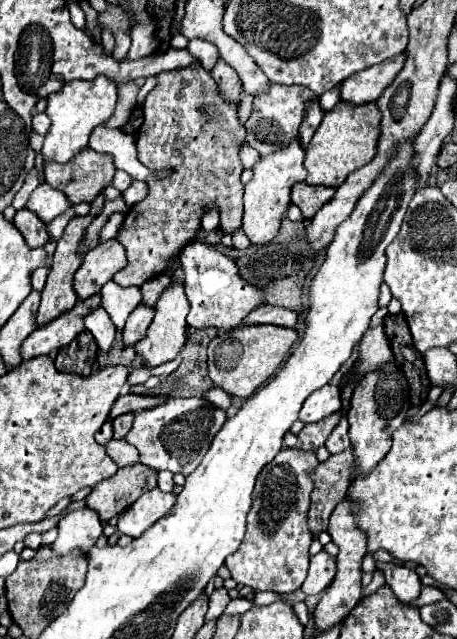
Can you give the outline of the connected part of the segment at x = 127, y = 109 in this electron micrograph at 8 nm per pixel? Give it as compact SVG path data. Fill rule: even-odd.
M133 80L127 82L127 84L119 84L117 108L115 108L113 116L105 123L107 127L120 129L129 122L129 118L131 118L131 114L133 114L133 110L135 110L137 92L139 92L139 86L137 86Z

